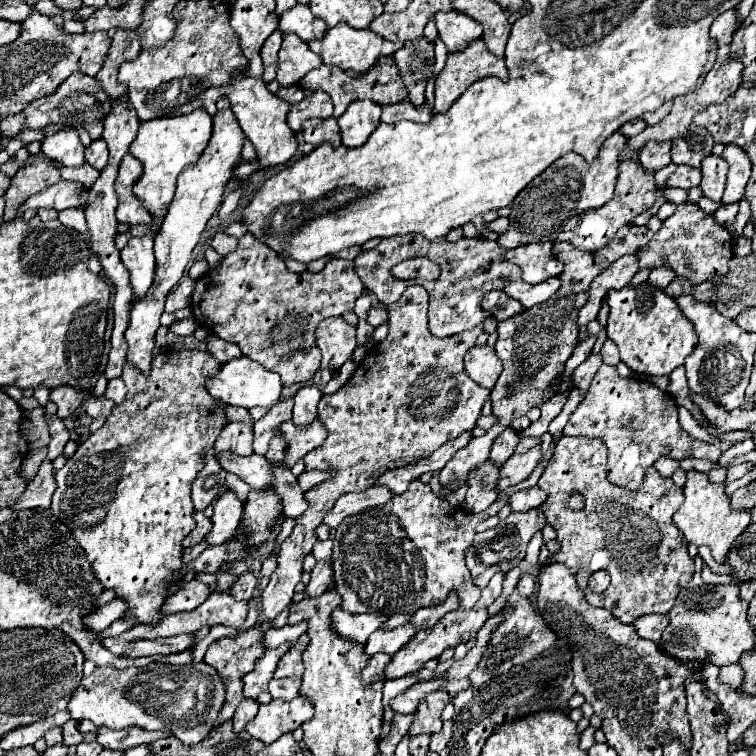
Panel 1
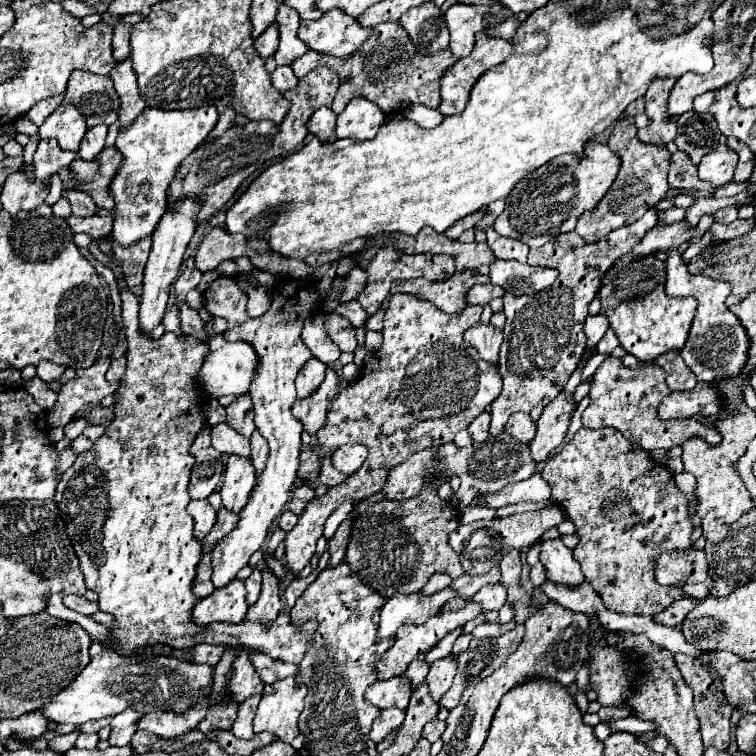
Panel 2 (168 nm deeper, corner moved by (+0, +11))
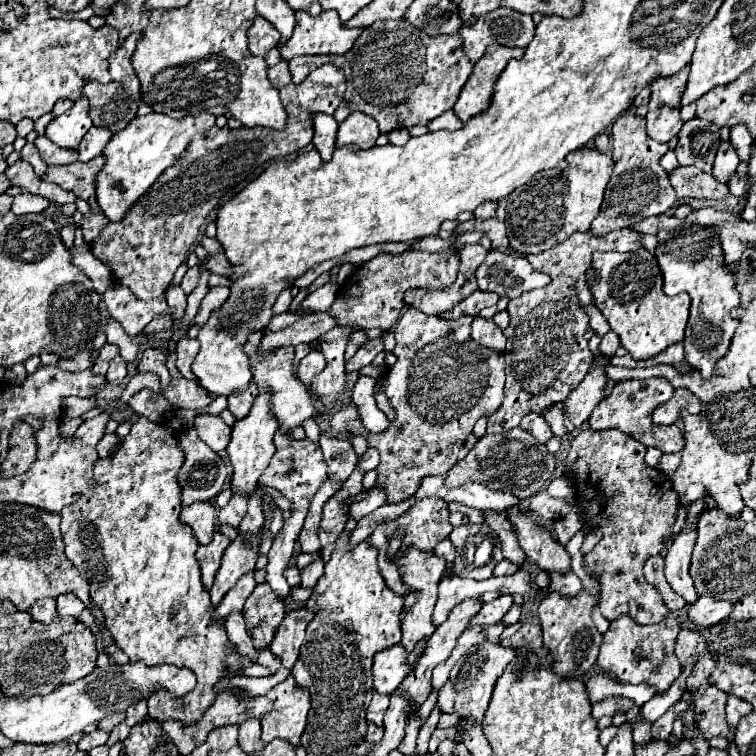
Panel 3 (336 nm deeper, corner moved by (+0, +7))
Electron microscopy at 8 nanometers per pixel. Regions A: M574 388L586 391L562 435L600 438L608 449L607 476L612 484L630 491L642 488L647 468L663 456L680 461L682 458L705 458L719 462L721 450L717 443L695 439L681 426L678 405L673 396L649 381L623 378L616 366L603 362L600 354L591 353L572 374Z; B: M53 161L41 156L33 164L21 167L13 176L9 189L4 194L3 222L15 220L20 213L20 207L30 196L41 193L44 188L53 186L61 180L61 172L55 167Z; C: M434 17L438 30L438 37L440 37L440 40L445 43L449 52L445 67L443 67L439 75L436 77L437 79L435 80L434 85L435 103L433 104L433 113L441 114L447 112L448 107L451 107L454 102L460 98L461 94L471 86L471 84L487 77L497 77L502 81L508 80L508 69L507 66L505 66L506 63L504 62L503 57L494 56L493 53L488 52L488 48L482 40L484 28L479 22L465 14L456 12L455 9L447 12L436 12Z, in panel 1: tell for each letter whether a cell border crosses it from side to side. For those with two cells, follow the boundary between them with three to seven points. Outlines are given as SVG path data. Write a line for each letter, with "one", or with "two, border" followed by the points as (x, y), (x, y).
A: two, border (603, 362), (594, 374), (586, 391)
B: one
C: two, border (481, 38), (473, 39), (460, 51), (449, 53)

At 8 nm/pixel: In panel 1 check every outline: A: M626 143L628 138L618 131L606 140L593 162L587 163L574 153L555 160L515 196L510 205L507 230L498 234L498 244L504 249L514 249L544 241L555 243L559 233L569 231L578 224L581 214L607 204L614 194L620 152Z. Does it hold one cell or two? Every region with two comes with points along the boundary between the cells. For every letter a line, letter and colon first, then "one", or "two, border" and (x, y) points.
A: one

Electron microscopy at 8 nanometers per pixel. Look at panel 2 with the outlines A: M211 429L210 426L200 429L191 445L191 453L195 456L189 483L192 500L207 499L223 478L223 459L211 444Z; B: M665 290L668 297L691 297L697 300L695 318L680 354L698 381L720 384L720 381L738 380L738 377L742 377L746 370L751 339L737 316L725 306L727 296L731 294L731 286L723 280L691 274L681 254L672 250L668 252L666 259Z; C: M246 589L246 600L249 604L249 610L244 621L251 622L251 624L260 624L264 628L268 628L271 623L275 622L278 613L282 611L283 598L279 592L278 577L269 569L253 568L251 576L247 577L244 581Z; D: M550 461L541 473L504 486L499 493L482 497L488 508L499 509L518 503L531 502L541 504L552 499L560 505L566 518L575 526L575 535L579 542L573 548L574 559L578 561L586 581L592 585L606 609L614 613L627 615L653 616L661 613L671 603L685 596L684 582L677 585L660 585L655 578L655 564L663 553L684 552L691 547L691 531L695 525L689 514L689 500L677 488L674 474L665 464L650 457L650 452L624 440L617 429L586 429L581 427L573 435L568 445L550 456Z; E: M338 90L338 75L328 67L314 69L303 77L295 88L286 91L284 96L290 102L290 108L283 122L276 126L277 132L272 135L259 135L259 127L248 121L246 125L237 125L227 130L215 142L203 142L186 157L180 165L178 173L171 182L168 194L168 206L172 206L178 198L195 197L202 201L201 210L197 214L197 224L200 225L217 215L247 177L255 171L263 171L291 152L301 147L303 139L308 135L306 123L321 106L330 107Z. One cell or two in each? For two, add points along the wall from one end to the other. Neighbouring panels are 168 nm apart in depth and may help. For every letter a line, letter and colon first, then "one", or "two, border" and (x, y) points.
A: one
B: one
C: two, border (262, 571), (260, 591), (254, 602), (249, 605)
D: two, border (540, 473), (540, 476), (550, 486), (551, 497)
E: one

